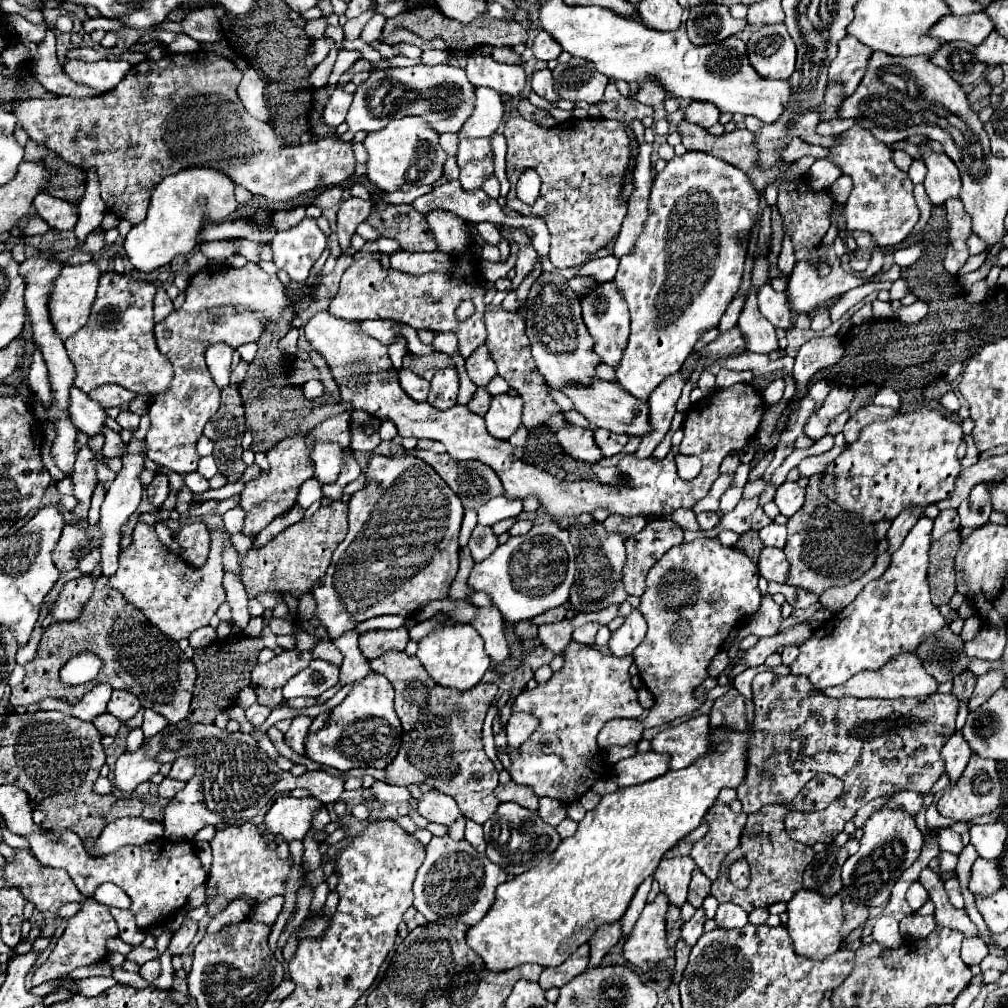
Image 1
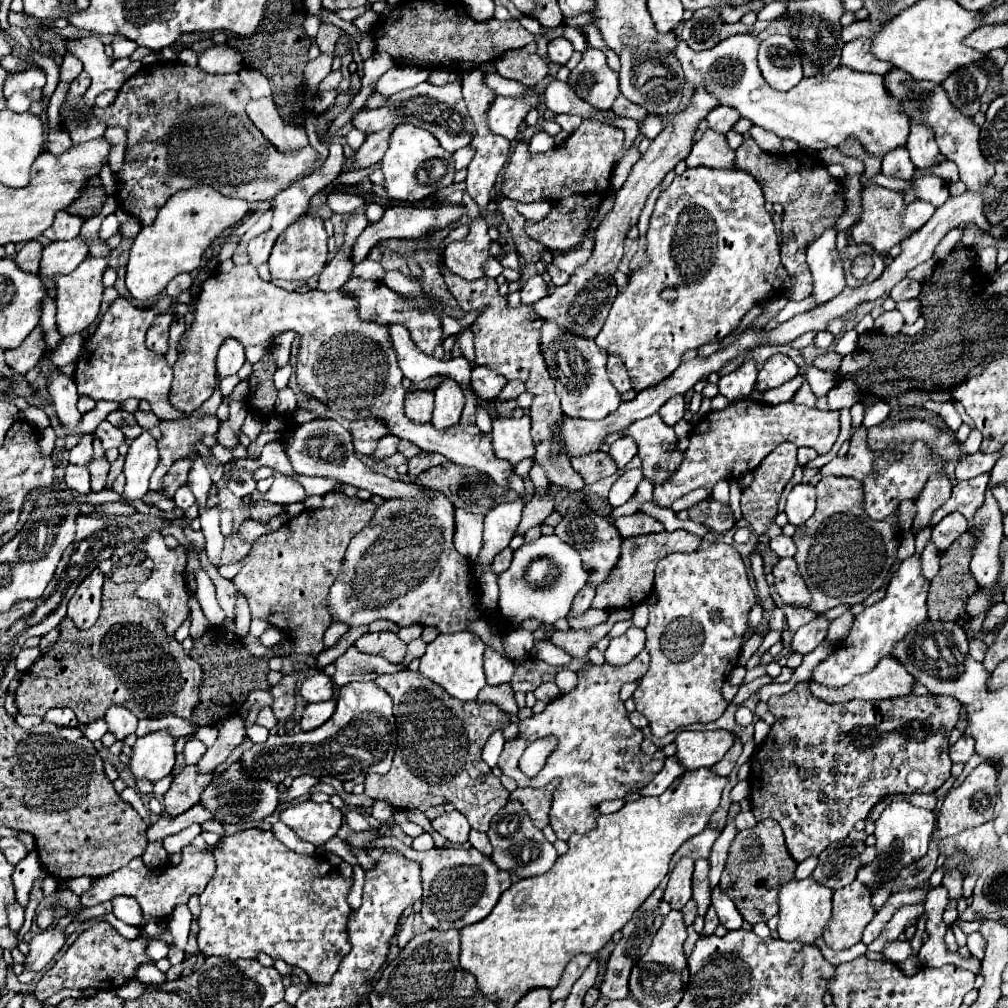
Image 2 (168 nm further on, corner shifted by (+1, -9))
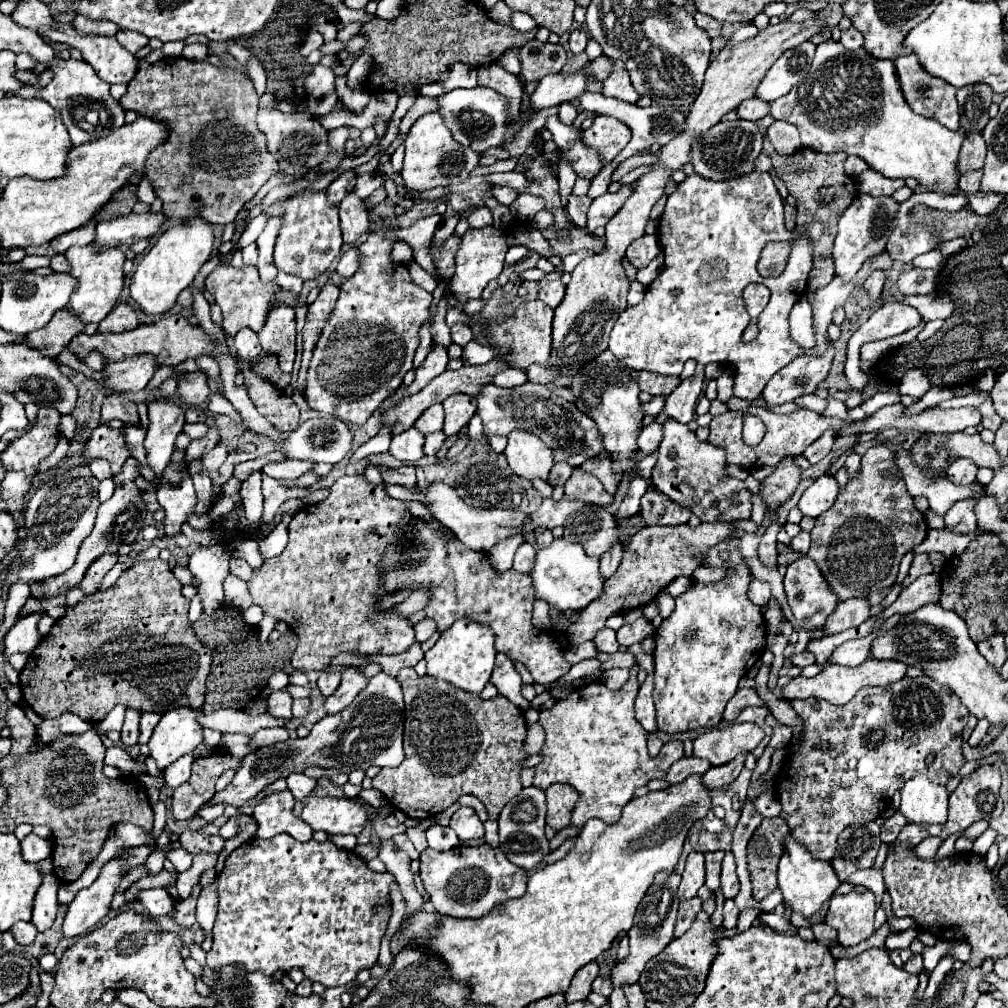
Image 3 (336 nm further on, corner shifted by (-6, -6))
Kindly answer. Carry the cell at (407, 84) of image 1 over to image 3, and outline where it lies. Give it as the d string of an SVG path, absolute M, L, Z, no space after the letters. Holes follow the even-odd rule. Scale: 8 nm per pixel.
M471 88L471 90L451 90L447 94L437 96L439 114L445 122L445 126L451 130L453 138L475 152L481 152L491 146L499 146L499 140L503 140L503 120L505 120L505 108L507 102L503 102L503 96L497 96L495 90L489 88Z

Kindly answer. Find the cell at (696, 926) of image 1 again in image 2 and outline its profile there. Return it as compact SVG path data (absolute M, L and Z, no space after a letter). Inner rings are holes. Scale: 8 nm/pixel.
M710 907L708 909L708 913L706 913L706 925L704 925L704 935L714 935L714 931L716 931L716 927L720 925L720 921L718 921L718 915L716 915L716 911L714 911L714 907Z

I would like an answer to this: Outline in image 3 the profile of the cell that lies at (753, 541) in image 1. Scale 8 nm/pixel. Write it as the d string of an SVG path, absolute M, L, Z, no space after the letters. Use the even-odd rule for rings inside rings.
M777 543L778 550L778 565L787 566L799 558L799 554L790 549L789 546L782 543ZM795 556L795 558L793 558Z

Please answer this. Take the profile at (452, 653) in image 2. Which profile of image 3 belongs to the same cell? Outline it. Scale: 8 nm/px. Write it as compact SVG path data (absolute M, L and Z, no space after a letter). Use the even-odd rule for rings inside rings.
M457 620L447 632L439 636L435 646L425 652L427 660L427 674L439 680L447 680L453 686L471 692L481 694L485 684L491 678L493 666L495 666L495 646L493 646L493 632L491 628L477 624L473 620Z

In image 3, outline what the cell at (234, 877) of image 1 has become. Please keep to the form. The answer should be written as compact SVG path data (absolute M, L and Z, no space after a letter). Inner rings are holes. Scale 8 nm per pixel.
M277 834L269 840L263 838L253 838L251 842L245 842L243 846L239 846L237 850L233 850L229 854L229 858L225 860L223 870L217 876L217 896L219 896L219 912L217 912L217 920L213 926L213 948L207 952L207 966L213 970L219 970L227 964L243 964L245 970L261 970L269 974L275 974L277 970L289 970L289 968L301 968L303 974L307 978L311 978L313 982L321 982L325 988L331 986L345 986L351 980L355 980L357 972L361 968L371 968L377 962L379 956L379 944L381 938L385 934L387 922L389 922L389 884L393 882L393 874L389 872L373 872L367 868L367 864L355 854L355 852L347 852L347 850L339 850L331 840L319 844L315 840L309 842L297 842L295 838L291 838L289 834ZM377 904L383 904L385 908L381 912L375 912L373 908Z

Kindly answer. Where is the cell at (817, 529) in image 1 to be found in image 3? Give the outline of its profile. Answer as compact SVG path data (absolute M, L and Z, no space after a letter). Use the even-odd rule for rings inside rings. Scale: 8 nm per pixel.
M883 444L871 446L855 478L839 488L835 504L815 520L807 556L819 566L831 592L839 600L883 594L895 584L901 558L927 536L925 516L913 506L913 496L887 476L891 450Z

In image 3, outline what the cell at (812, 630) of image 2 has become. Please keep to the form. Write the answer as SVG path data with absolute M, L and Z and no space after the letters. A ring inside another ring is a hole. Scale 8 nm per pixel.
M855 598L855 600L845 600L839 602L837 608L827 616L827 622L823 626L825 634L837 634L847 628L859 626L869 618L869 604L865 598Z

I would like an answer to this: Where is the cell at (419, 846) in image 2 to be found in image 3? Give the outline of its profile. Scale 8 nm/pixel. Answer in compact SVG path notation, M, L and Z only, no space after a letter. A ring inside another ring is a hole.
M433 824L425 830L425 836L427 836L429 848L433 848L433 850L449 850L449 848L459 846L459 838L455 836L455 832L449 826Z

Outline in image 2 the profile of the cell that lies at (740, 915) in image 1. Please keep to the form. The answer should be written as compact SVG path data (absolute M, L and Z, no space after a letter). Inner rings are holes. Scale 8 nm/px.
M718 885L712 889L712 905L714 905L716 913L718 913L720 923L726 929L740 929L742 927L742 921L744 921L742 915L738 913L732 899L728 895L724 895L724 891Z

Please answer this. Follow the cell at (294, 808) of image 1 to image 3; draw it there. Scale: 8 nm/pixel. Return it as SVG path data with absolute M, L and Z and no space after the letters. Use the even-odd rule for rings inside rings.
M311 796L301 810L301 820L313 830L335 834L359 834L367 822L367 814L357 800Z

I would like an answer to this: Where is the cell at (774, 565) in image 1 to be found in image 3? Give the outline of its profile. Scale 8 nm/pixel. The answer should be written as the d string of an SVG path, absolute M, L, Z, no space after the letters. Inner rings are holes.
M809 556L787 566L785 594L799 626L821 630L823 620L835 610L837 596L827 588L817 564Z

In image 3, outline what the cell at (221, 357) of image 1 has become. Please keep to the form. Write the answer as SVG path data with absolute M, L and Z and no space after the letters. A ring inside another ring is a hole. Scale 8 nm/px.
M249 328L239 330L233 336L233 352L239 360L247 360L247 362L255 360L261 354L261 344L257 340L257 334L251 332Z

